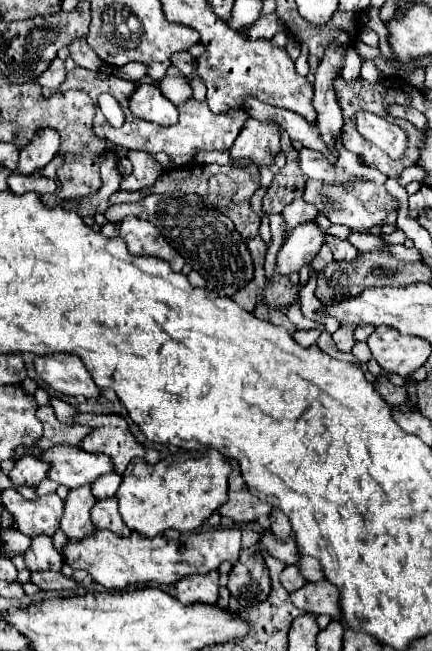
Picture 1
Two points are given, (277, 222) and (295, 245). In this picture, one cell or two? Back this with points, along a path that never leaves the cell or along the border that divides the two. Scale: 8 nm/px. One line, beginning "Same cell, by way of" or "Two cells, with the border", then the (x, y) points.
Two cells, with the border (275, 272), (277, 255), (280, 253), (281, 247), (285, 244), (285, 241), (287, 240), (289, 229)

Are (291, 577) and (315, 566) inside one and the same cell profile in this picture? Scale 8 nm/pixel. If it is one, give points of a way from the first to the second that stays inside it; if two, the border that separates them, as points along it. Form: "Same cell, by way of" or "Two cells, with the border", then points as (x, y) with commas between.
Two cells, with the border (297, 564), (299, 566), (299, 569), (301, 570), (301, 573), (305, 576), (305, 579), (307, 579), (308, 582)

